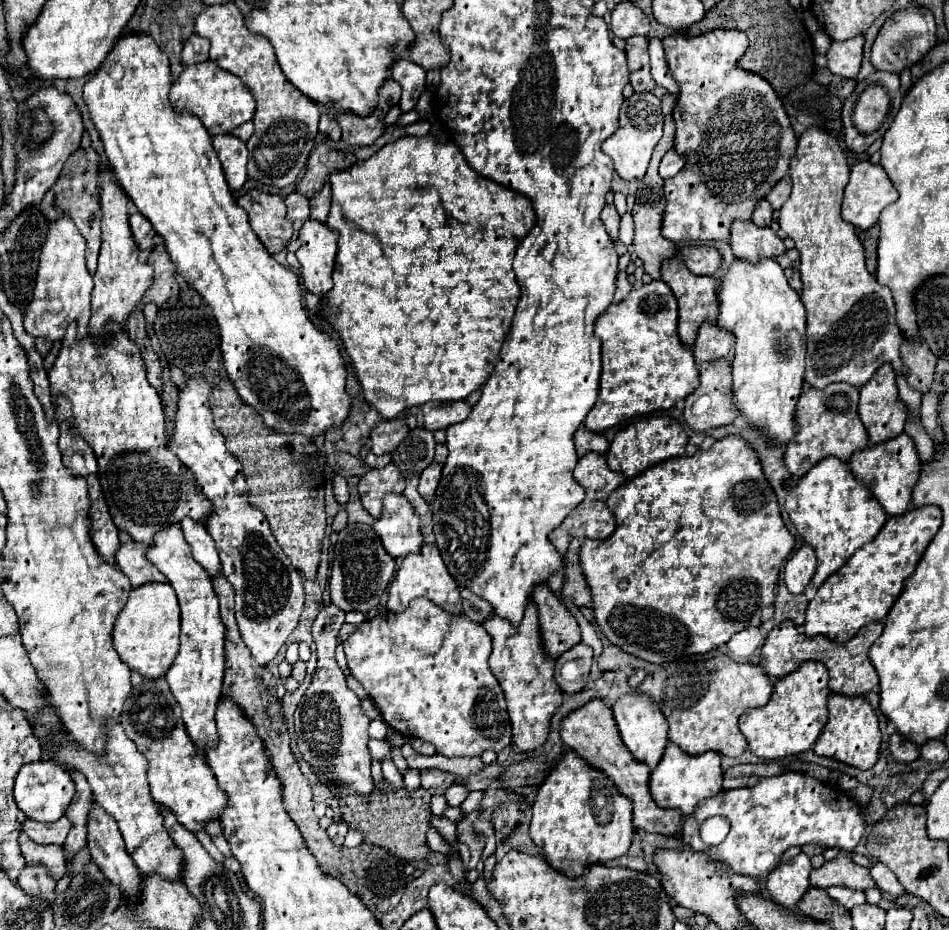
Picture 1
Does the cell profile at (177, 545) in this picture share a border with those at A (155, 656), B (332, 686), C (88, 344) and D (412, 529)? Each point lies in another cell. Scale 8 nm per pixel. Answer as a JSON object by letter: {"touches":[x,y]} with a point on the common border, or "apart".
{"A":{"touches":[179,626]},"B":"apart","C":{"touches":[160,528]},"D":"apart"}

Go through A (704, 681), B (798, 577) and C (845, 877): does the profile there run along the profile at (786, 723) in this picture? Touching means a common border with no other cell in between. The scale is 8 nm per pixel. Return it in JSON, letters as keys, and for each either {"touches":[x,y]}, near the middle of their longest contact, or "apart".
{"A":{"touches":[752,708]},"B":"apart","C":"apart"}

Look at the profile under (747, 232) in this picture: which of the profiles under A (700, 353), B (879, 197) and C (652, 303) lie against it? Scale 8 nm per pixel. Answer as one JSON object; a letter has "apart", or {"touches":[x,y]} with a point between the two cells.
{"A":"apart","B":"apart","C":"apart"}

